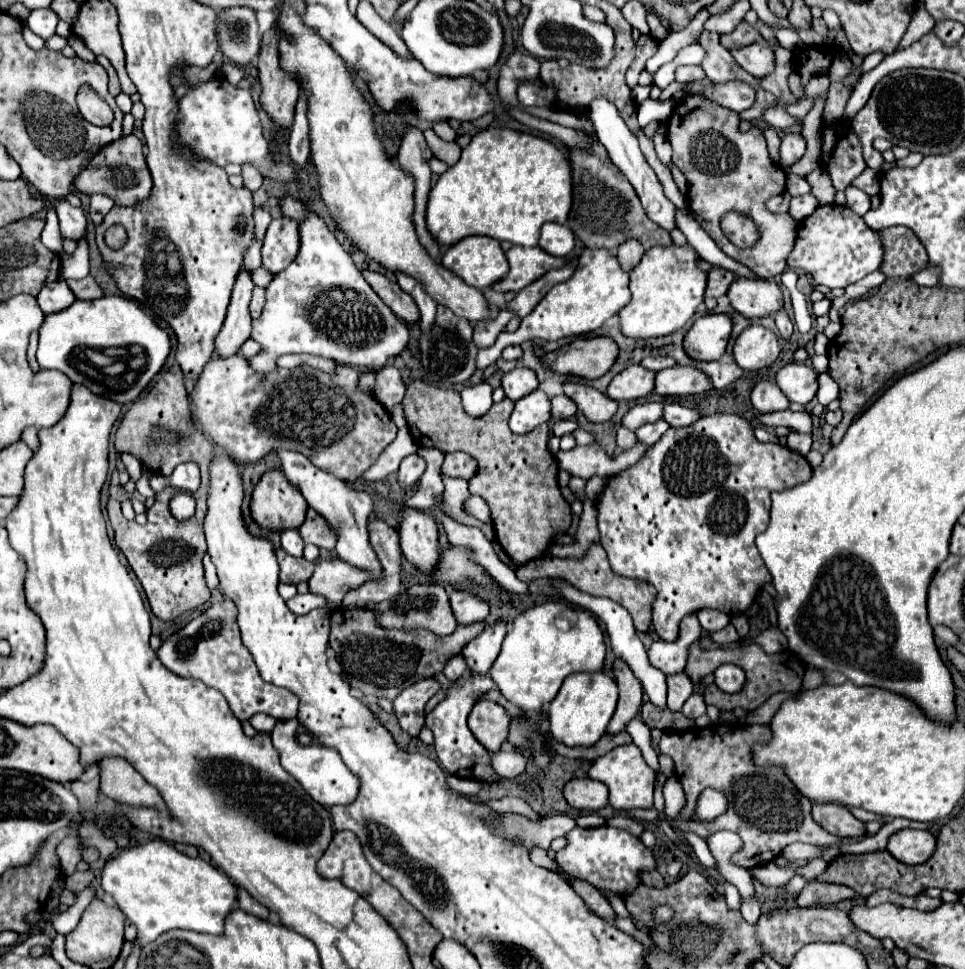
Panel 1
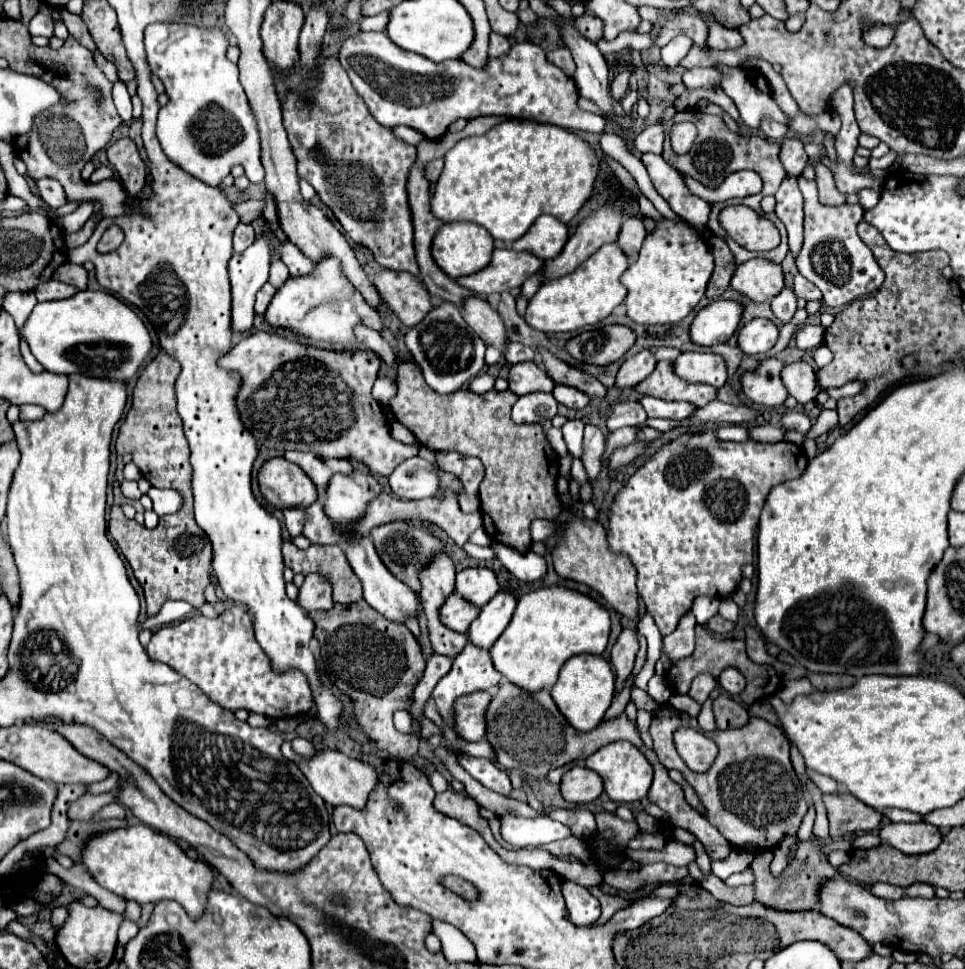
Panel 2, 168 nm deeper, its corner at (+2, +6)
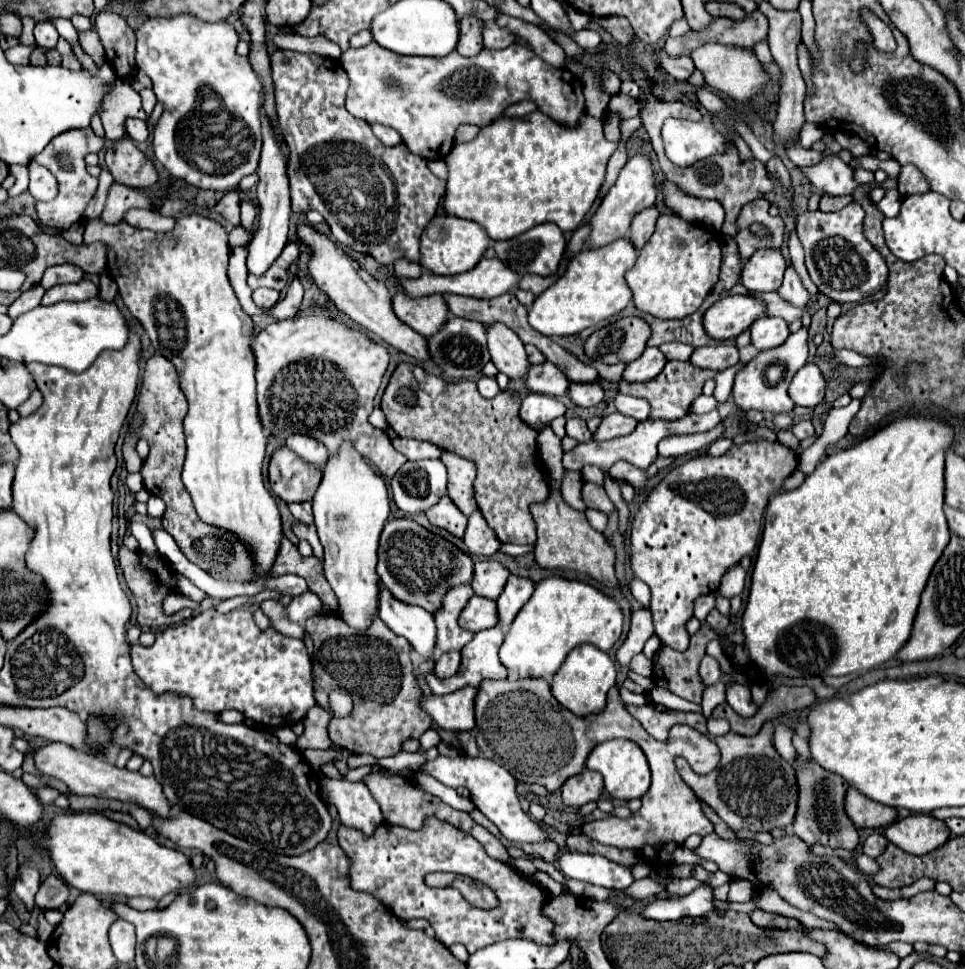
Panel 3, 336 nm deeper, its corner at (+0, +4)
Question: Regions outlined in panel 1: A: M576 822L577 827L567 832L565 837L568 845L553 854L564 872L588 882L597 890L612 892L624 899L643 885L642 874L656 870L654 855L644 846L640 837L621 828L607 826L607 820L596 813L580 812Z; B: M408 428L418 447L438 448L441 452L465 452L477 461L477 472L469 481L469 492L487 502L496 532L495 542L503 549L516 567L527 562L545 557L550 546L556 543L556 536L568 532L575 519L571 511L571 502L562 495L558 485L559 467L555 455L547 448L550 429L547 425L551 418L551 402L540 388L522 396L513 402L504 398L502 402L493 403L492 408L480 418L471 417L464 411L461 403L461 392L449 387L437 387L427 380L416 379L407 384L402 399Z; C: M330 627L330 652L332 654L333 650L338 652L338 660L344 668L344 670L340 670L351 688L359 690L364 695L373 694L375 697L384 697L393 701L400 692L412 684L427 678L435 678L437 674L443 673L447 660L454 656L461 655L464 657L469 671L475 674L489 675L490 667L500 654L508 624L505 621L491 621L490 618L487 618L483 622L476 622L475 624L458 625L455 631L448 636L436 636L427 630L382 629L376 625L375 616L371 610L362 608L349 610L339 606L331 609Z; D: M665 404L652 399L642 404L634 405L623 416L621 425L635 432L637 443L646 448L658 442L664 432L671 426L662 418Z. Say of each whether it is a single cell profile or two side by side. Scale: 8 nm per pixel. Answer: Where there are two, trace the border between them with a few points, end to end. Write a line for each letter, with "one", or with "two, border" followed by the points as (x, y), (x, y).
A: two, border (606, 826), (591, 827), (577, 827)
B: two, border (514, 402), (508, 418), (508, 426), (514, 432), (524, 433), (539, 423), (546, 423)
C: two, border (490, 620), (484, 629), (460, 651), (461, 654)
D: two, border (662, 419), (645, 423), (634, 431)

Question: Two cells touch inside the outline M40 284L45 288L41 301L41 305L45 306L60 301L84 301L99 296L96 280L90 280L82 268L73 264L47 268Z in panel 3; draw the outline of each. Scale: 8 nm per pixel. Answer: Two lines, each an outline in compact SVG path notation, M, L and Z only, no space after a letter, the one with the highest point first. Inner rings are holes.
M73 264L56 265L44 271L40 284L45 289L49 289L52 288L52 286L60 284L81 282L86 277L82 268L74 266Z
M86 277L81 282L60 284L45 289L41 305L49 306L60 301L84 301L98 295L96 280Z

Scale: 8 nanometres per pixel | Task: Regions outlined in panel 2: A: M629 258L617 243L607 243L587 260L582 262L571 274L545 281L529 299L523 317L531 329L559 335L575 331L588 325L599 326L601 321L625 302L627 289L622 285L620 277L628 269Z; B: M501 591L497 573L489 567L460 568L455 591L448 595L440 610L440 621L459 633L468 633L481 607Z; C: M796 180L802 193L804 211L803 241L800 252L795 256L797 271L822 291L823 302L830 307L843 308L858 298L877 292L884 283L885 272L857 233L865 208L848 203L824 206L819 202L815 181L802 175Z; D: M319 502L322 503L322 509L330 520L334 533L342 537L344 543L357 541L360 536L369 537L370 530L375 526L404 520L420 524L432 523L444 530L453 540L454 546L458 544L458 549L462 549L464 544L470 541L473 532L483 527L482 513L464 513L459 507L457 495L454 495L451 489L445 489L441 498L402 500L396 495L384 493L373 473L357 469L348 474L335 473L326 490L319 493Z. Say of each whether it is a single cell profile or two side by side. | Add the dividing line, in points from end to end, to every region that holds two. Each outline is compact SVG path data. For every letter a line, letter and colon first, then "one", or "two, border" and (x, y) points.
A: one
B: two, border (455, 591), (472, 604), (480, 607)
C: one
D: two, border (382, 492), (368, 505), (364, 515), (356, 524), (356, 533), (359, 536)

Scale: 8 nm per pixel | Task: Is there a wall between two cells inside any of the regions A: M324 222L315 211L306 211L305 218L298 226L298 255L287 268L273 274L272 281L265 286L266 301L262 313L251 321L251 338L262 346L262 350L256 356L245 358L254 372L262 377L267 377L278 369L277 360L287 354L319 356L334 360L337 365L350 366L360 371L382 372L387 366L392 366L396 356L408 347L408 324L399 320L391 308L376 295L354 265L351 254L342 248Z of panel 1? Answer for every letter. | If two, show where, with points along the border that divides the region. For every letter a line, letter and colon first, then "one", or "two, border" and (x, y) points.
A: one

